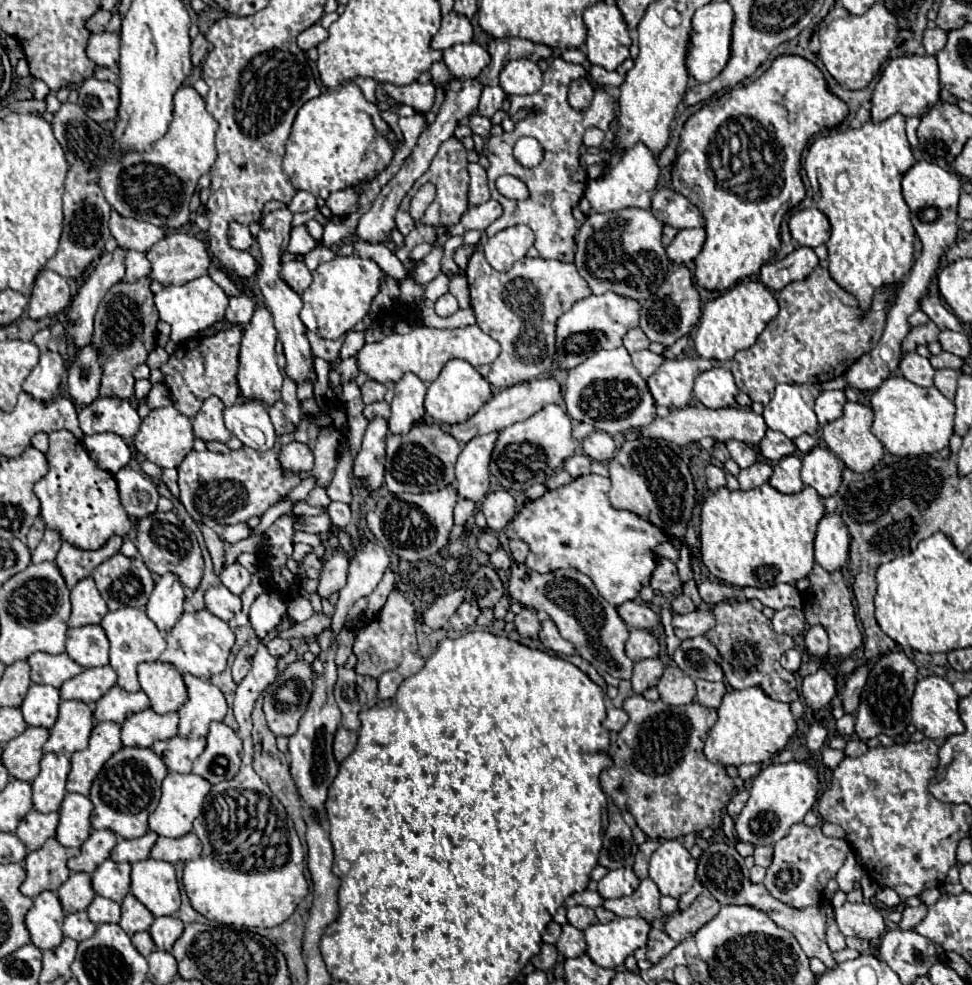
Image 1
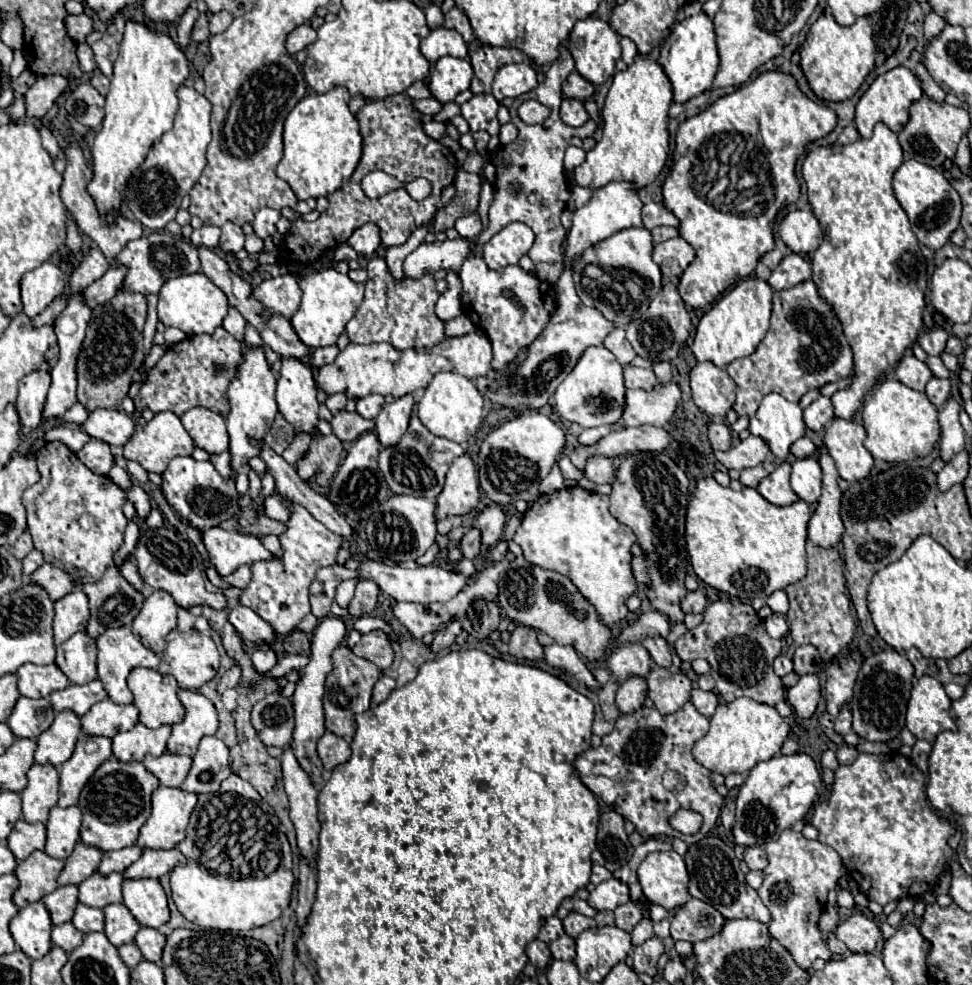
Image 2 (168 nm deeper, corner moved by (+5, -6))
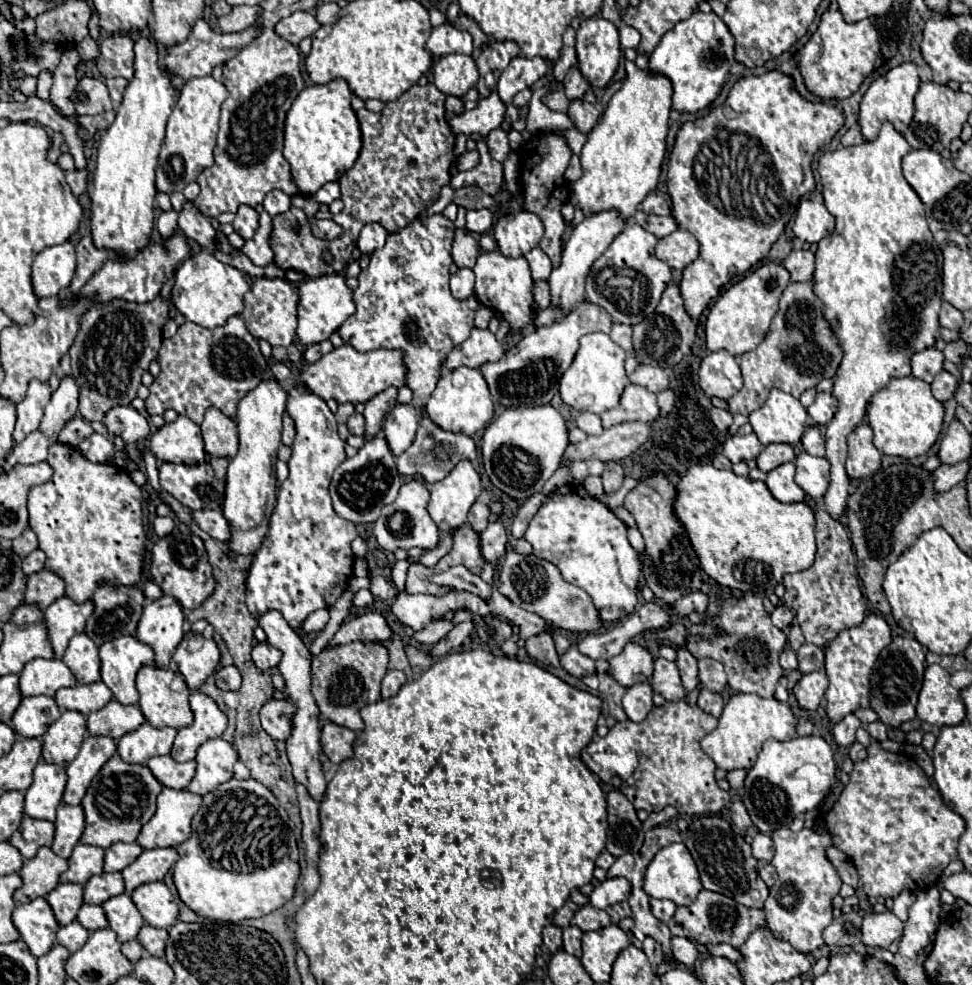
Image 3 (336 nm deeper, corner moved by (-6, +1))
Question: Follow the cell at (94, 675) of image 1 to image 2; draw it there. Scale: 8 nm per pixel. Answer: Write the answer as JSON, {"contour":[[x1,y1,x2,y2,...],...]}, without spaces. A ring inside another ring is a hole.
{"contour":[[92,680,90,684,70,684,64,690,52,692,50,704,56,712,72,710,78,716,84,716,96,702,106,698,106,688,102,688,100,680]]}

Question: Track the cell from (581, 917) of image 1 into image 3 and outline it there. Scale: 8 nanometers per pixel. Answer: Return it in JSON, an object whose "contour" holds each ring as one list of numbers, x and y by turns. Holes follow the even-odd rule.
{"contour":[[583,905,573,917,573,925,577,925,581,931,597,931,597,929,609,927,611,919,605,911,595,909,591,905]]}

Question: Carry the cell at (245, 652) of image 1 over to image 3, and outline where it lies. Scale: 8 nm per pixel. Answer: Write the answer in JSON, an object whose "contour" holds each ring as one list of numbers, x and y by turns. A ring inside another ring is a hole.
{"contour":[[235,665,223,667,215,673,215,681,221,691,237,691,241,687,241,673,237,671]]}

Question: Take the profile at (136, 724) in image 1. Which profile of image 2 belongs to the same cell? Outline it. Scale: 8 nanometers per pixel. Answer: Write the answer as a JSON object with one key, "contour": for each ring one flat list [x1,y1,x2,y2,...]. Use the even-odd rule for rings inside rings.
{"contour":[[138,722,132,730,126,732,118,732,112,738,112,752,120,762,128,762,128,760,144,760,146,754,152,756,160,756,166,750,166,742,170,736,170,726,164,724,156,730,144,726,142,722]]}

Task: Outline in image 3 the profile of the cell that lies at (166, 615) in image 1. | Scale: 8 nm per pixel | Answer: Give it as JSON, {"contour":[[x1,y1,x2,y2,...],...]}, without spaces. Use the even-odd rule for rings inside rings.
{"contour":[[163,595,157,601,145,605,135,637,153,649,153,665,161,669,169,667,173,651,183,639,183,621,185,615,181,605,169,595]]}

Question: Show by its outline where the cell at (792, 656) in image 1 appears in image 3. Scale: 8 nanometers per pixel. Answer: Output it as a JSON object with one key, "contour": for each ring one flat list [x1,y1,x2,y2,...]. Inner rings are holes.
{"contour":[[789,647,781,653,779,663,781,663,781,667,783,667,785,671,793,671,793,669,797,669,797,657,795,657,795,653,793,653]]}

